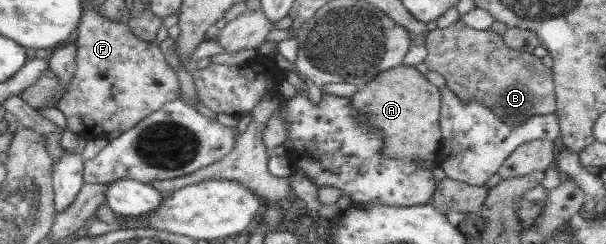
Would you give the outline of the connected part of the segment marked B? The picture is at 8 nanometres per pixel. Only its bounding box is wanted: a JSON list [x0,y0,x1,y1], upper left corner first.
[423,18,556,127]

